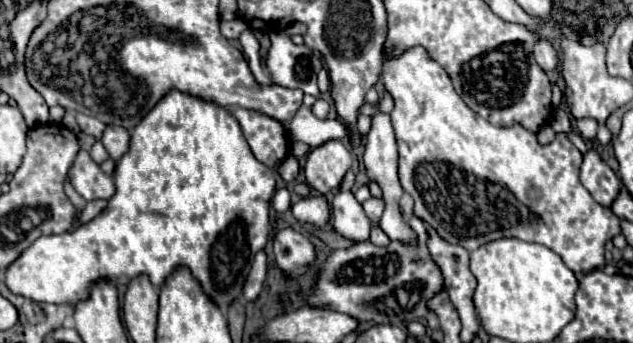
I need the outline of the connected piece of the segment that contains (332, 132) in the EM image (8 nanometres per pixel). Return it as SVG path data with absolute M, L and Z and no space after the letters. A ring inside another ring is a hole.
M306 105L296 111L294 119L288 125L288 133L292 141L308 143L312 149L330 139L348 139L348 145L352 149L362 143L362 135L358 133L356 137L352 137L352 129L348 129L346 123L342 123L340 119L318 119Z

